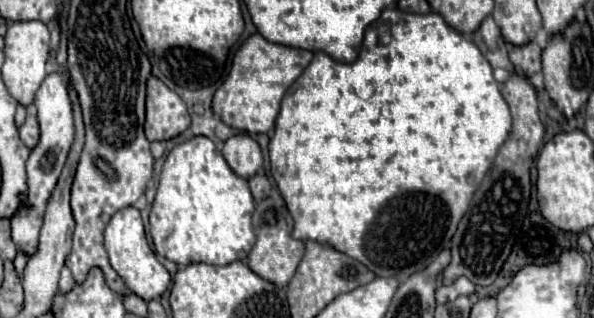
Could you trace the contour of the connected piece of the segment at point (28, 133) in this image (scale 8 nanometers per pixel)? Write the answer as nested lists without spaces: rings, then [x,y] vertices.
[[[33,113],[27,115],[23,127],[19,129],[19,135],[21,135],[21,141],[23,141],[29,149],[33,149],[33,147],[37,145],[37,141],[39,141],[39,123],[37,123],[37,117],[35,117]]]

